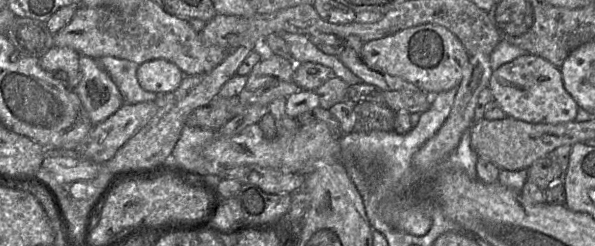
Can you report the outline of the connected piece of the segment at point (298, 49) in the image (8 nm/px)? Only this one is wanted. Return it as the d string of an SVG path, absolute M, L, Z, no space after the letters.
M288 32L275 33L280 35L289 45L292 61L294 63L313 62L331 68L335 75L345 81L349 86L363 81L351 72L337 56L329 55L316 47L309 36Z

